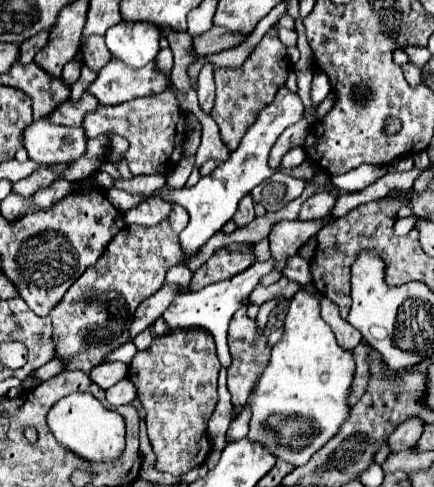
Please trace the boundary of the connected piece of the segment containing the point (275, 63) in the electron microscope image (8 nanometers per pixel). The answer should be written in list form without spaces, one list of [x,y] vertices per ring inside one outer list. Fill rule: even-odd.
[[[271,27],[239,69],[225,69],[225,67],[215,69],[217,95],[215,95],[211,117],[219,125],[221,139],[231,151],[235,145],[239,145],[245,129],[255,121],[259,109],[271,103],[271,99],[275,97],[275,91],[285,83],[287,67],[289,67],[287,51],[277,37],[277,29]]]

